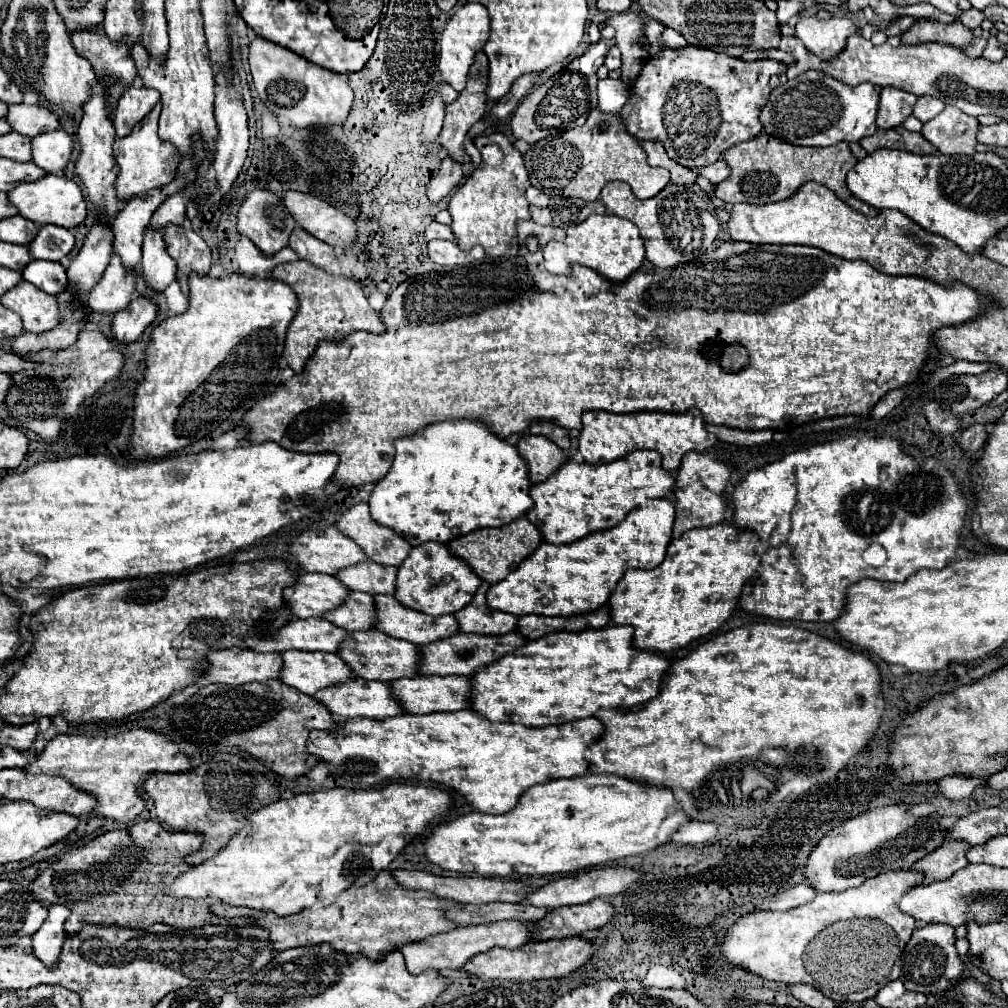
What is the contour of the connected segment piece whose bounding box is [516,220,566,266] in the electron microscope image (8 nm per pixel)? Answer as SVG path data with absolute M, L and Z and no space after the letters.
M518 220L518 244L524 260L530 266L538 266L542 262L542 248L550 240L564 240L566 232L556 226L542 226L532 220Z

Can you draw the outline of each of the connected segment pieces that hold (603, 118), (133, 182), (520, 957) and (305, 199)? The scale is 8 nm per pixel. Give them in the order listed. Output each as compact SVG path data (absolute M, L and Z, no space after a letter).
M592 110L582 128L546 136L532 144L524 154L524 162L532 186L546 196L570 196L586 202L598 200L600 190L612 180L628 182L638 198L654 198L670 182L666 170L648 164L646 152L640 142L626 132L618 114L606 114L600 110Z
M160 102L154 106L154 110L150 110L150 114L138 126L134 126L134 130L126 138L116 138L114 142L114 158L120 164L116 192L122 202L134 198L134 194L150 192L154 188L166 186L176 174L176 166L182 156L178 154L178 150L174 150L174 146L170 146L170 142L162 142L158 138L158 132L156 132L158 110L162 110Z
M564 938L564 940L546 940L546 942L528 942L516 950L494 948L486 954L478 954L462 966L464 972L480 980L510 980L510 982L532 982L542 978L560 978L568 976L572 970L580 968L592 958L592 944L582 938Z
M286 192L284 204L292 212L296 224L318 240L336 248L346 248L356 242L354 220L328 202L312 194Z

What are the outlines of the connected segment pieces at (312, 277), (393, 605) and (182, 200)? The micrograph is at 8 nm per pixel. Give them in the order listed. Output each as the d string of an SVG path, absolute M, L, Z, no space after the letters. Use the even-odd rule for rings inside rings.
M306 260L280 264L274 268L272 276L276 280L290 284L300 300L300 308L294 316L294 322L288 328L286 346L284 346L284 354L282 354L294 372L304 370L306 362L314 356L316 346L322 340L338 342L340 338L344 338L356 330L364 330L364 332L372 332L372 334L384 332L384 324L380 322L378 314L370 308L358 282L354 282L352 278L328 274L322 268L318 268Z
M374 596L376 620L374 628L390 634L392 638L408 640L414 644L430 644L452 634L458 634L458 622L454 616L426 616L396 602L394 596Z
M186 190L170 196L152 216L152 222L150 222L150 228L152 226L158 226L158 228L164 228L168 224L182 224L186 220L186 204L192 202L192 198L186 196Z

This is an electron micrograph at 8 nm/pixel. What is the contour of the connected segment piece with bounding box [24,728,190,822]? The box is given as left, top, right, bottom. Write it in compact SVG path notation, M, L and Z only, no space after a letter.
M134 728L130 732L122 732L116 736L84 736L84 734L58 734L52 738L42 754L38 758L24 766L24 770L32 774L50 774L50 776L60 776L66 778L74 788L80 788L88 794L92 794L98 802L94 810L88 814L92 818L112 818L118 822L132 822L142 810L144 810L144 800L140 798L140 786L152 772L186 772L190 768L190 760L178 752L178 746L170 742L166 736L144 730L144 728Z

